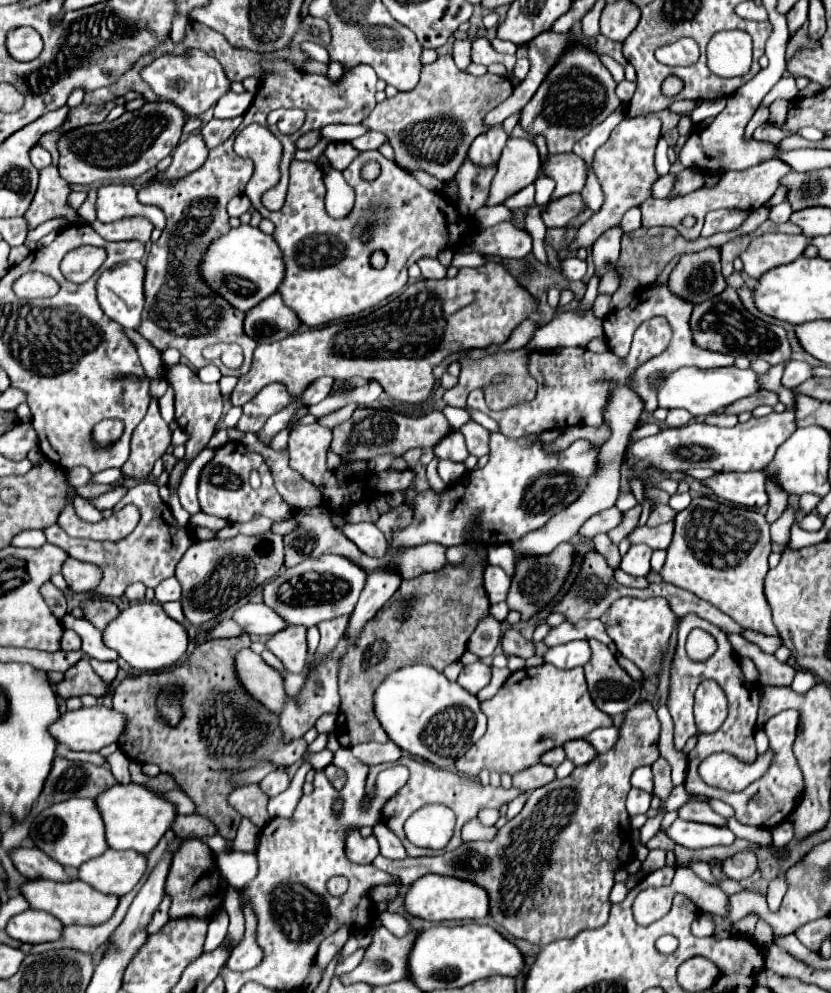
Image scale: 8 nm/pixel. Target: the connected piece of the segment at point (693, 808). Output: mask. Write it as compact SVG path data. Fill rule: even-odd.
M698 801L686 803L678 811L680 811L680 819L686 819L686 821L696 821L696 823L708 823L708 825L726 827L726 819L720 817L708 803L698 803Z

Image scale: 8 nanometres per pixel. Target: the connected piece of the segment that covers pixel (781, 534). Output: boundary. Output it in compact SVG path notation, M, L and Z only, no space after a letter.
M792 509L784 511L784 517L780 517L780 521L776 521L776 525L770 527L770 535L776 541L788 541L790 537L790 527L796 521L796 513Z

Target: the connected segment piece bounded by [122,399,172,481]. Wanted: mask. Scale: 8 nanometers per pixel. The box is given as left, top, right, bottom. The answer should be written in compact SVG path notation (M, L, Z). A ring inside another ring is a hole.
M152 399L144 421L132 433L130 457L122 465L122 473L136 481L144 481L146 475L150 475L154 463L170 445L170 435L172 433L168 429L168 423L160 417L158 401Z

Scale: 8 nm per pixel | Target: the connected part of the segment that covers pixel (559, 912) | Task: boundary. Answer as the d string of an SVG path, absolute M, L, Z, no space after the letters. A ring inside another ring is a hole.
M638 701L624 715L626 717L620 727L620 737L612 749L596 755L586 765L574 767L574 771L566 779L554 779L552 783L534 789L524 809L500 829L500 837L492 841L462 843L454 851L436 857L406 857L402 861L390 861L378 855L372 865L392 875L398 887L406 887L428 873L448 875L480 885L482 889L486 889L490 899L490 917L498 925L508 929L508 933L516 939L524 939L534 945L548 945L558 939L572 939L584 929L602 927L608 921L610 913L608 895L614 885L614 871L632 859L632 841L628 833L630 817L624 807L626 795L630 791L630 775L634 769L642 765L652 765L660 757L656 747L660 723L652 703Z

